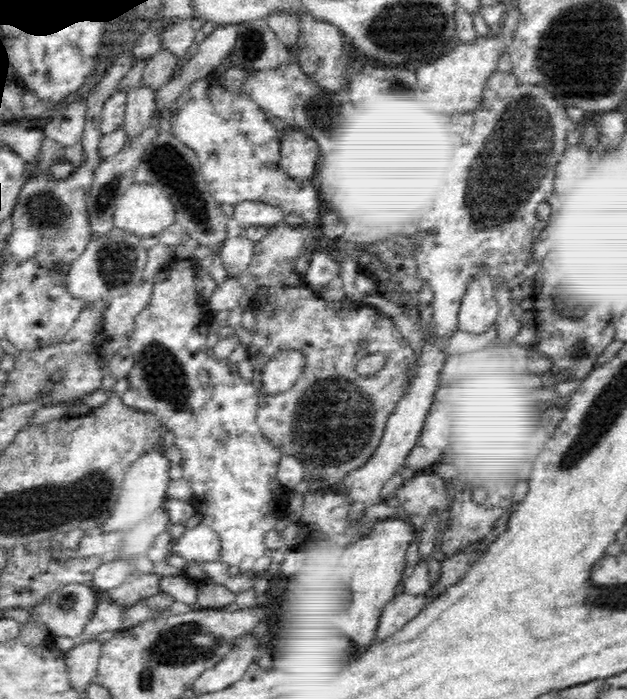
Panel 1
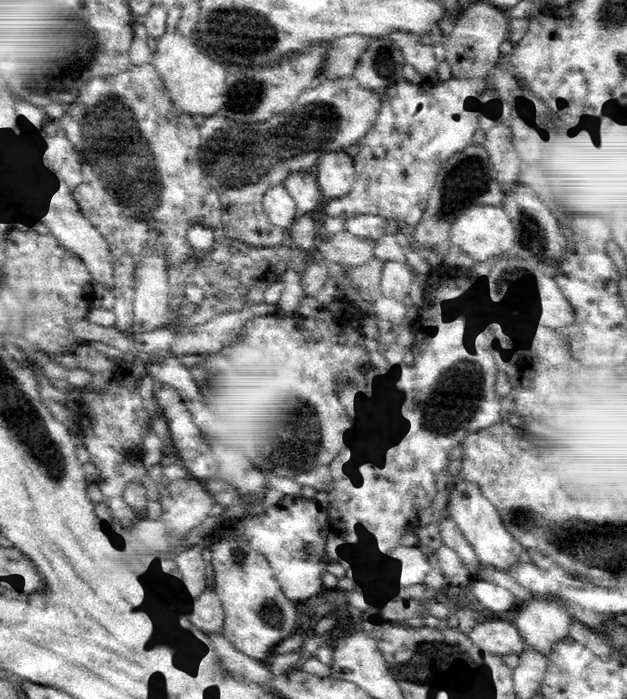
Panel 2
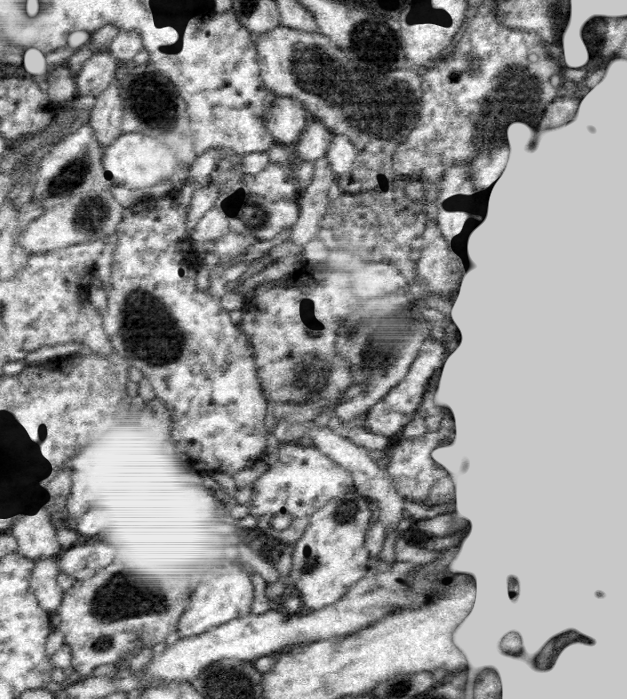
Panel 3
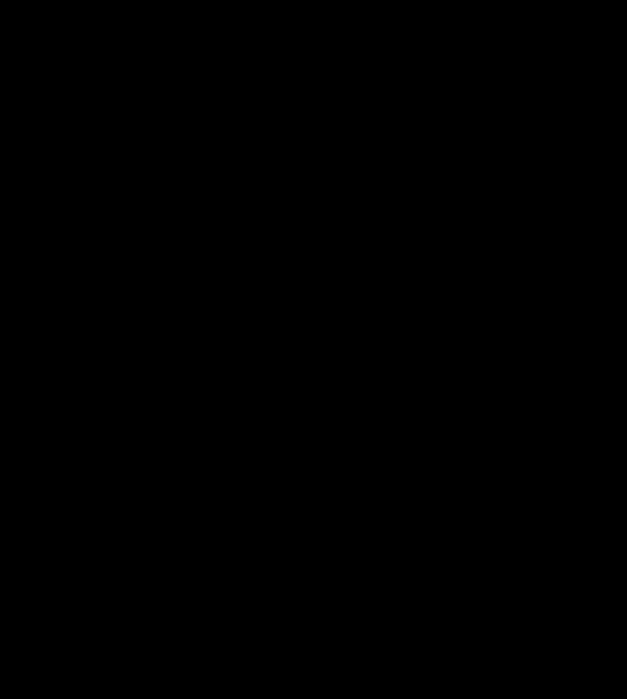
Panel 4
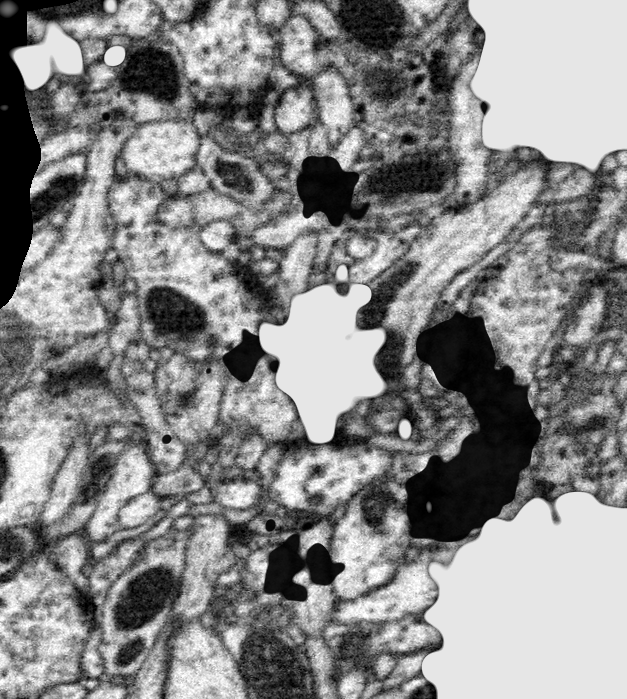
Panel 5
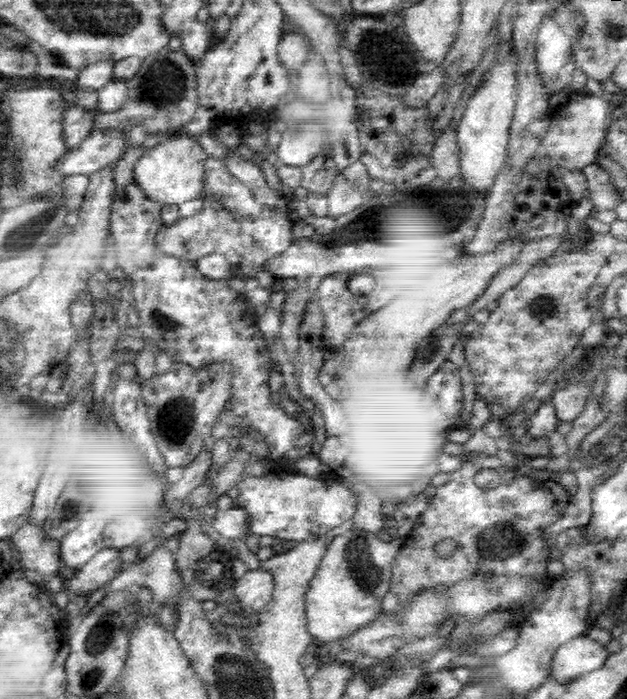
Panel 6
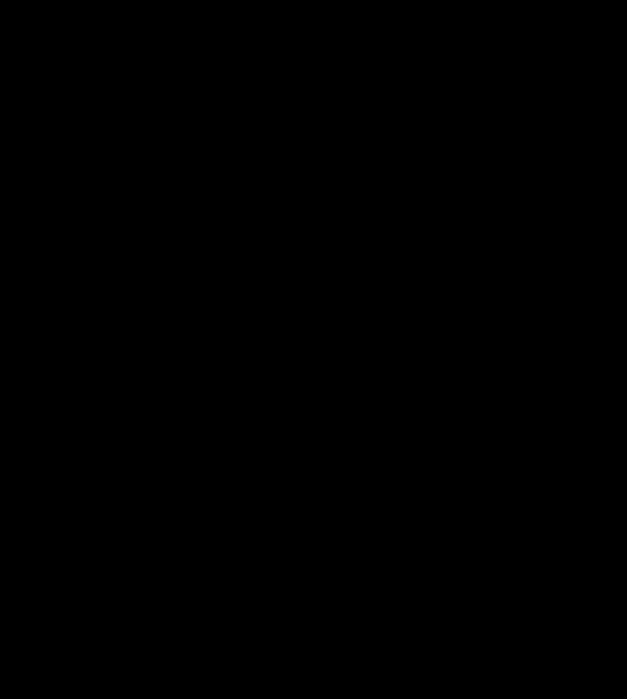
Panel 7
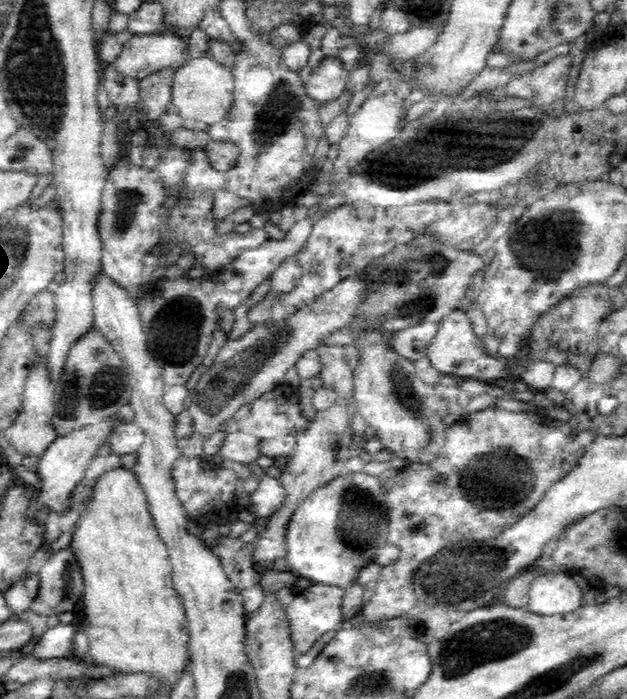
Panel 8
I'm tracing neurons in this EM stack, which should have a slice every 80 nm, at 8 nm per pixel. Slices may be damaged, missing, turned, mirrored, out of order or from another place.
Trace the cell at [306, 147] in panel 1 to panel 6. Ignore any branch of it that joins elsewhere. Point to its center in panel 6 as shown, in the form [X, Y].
[298, 147]

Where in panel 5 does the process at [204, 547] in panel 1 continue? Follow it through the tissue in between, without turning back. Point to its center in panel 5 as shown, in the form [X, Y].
[238, 494]

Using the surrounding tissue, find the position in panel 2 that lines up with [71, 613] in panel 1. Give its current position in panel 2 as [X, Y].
[537, 637]

